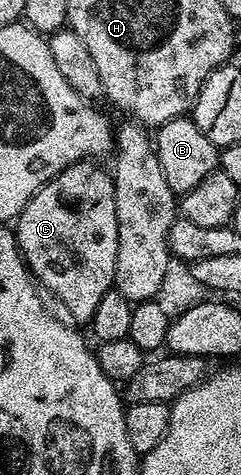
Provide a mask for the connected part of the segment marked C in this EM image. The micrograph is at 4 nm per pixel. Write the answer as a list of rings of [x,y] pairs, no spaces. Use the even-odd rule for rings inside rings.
[[[94,163],[68,165],[30,198],[16,220],[18,248],[30,274],[66,306],[75,324],[82,323],[78,325],[89,324],[100,297],[113,288],[116,269],[114,181],[107,168],[105,171]]]

